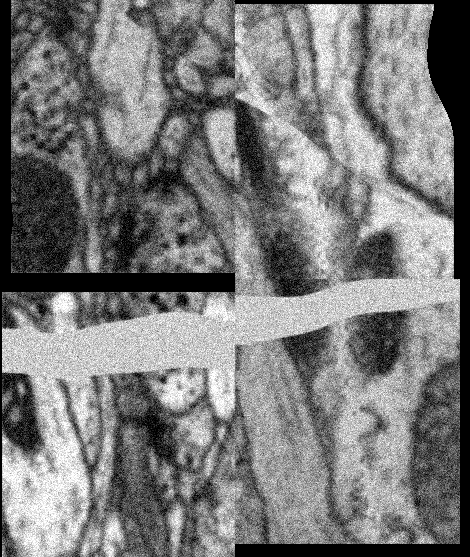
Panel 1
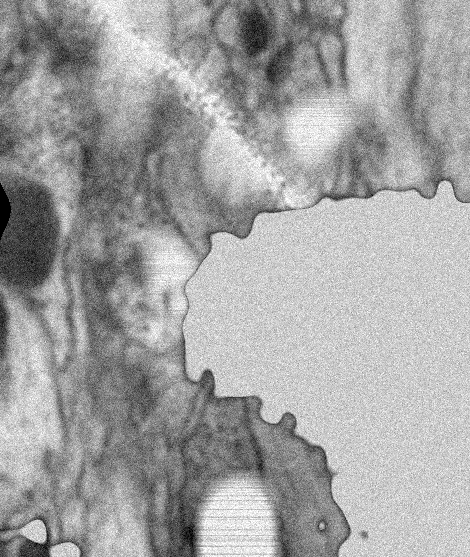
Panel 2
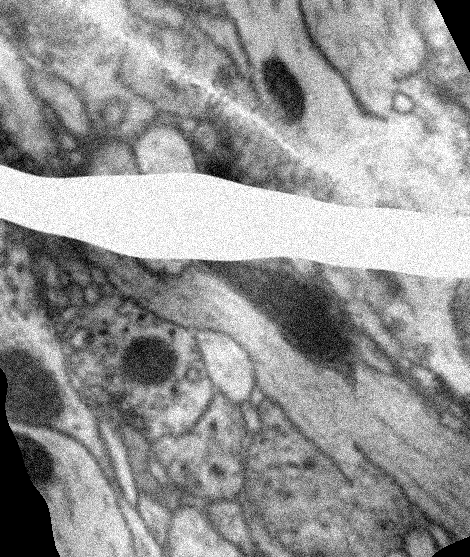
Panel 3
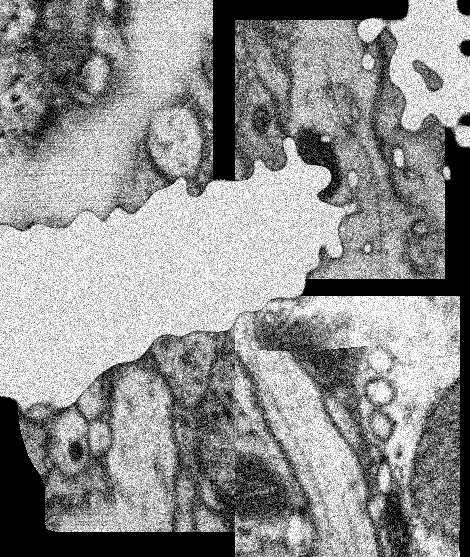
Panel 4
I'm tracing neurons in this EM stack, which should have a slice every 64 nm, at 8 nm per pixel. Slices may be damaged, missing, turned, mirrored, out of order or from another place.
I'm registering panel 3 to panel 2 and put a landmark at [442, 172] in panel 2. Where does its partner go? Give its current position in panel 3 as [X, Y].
[358, 105]

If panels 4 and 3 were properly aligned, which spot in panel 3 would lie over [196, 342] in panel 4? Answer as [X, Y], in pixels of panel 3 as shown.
[219, 448]

